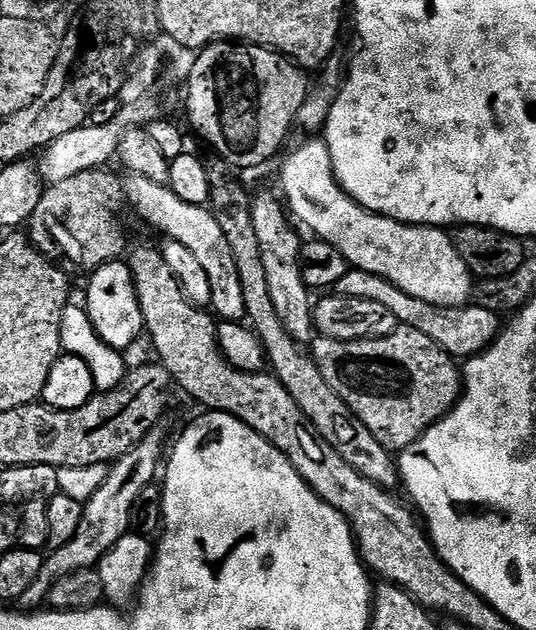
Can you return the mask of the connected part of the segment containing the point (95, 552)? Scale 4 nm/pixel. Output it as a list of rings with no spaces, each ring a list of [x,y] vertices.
[[[160,426],[153,428],[144,435],[142,442],[138,442],[130,450],[126,450],[126,454],[112,461],[106,474],[106,482],[102,482],[102,486],[98,486],[98,490],[94,490],[92,497],[84,504],[82,526],[78,526],[78,534],[74,534],[74,538],[70,538],[66,546],[58,546],[45,555],[42,574],[38,574],[34,586],[30,586],[30,590],[26,590],[26,594],[22,594],[18,602],[21,609],[39,609],[47,601],[50,590],[58,578],[78,570],[96,568],[100,559],[124,536],[129,535],[134,524],[134,509],[140,503],[140,496],[145,488],[155,481],[152,480],[155,476],[157,479],[158,469],[166,452],[162,429]]]

